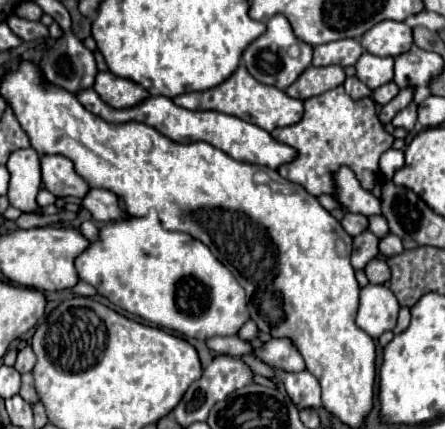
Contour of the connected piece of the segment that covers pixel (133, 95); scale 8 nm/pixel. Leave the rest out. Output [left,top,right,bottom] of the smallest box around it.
[94,71,148,109]

